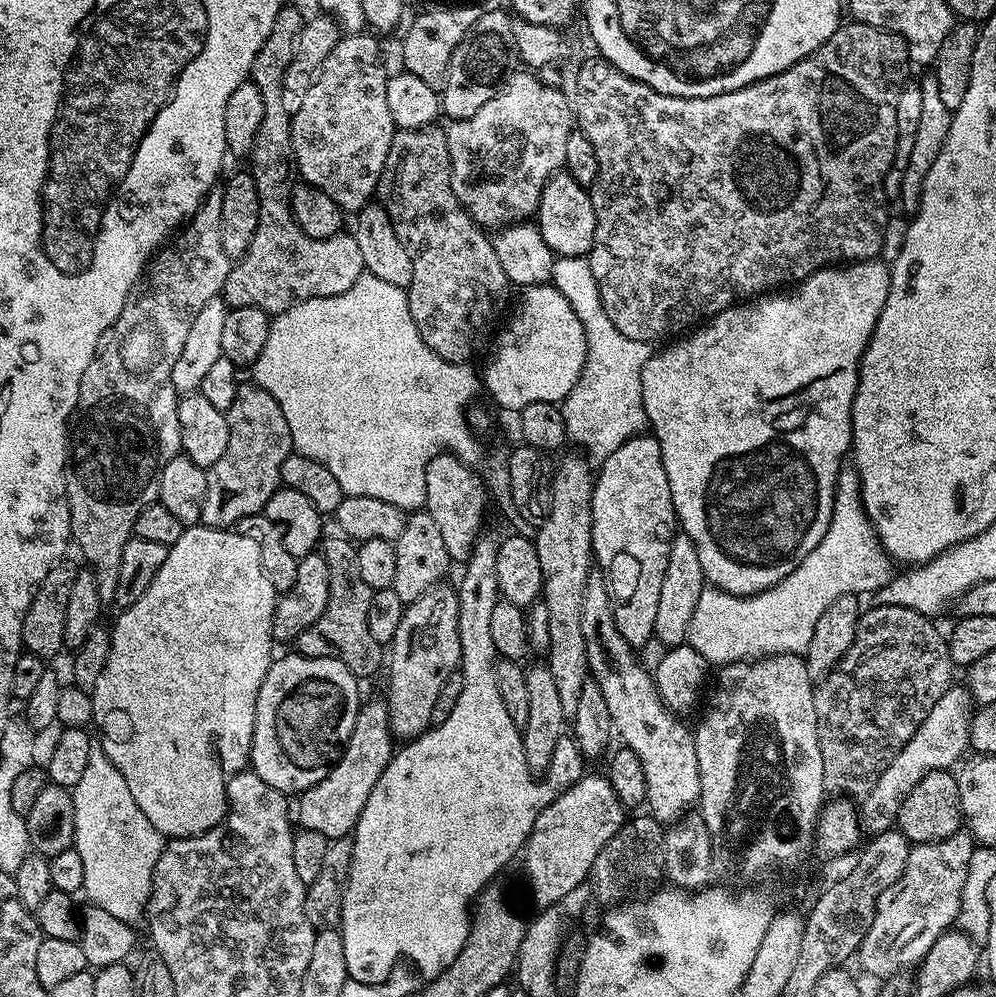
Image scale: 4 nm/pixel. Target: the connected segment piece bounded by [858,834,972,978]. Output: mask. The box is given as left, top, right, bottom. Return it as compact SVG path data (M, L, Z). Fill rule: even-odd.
M957 834L933 844L915 845L908 853L906 870L876 903L874 922L862 938L858 961L872 976L887 978L919 965L936 939L956 924L962 886L970 871L969 841Z

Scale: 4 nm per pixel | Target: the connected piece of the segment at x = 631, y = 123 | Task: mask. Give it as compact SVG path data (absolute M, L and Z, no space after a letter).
M844 22L829 40L818 46L818 50L797 64L791 64L770 78L762 78L738 90L706 98L658 94L658 90L650 90L650 86L613 68L607 60L595 59L579 61L578 88L574 101L575 127L586 134L586 138L590 138L598 158L598 178L590 185L596 229L592 249L586 259L590 270L594 270L598 294L602 294L602 306L606 314L610 314L610 322L614 322L614 326L618 326L626 338L657 342L663 336L675 337L737 302L759 297L769 290L783 289L780 288L783 284L795 285L822 268L843 266L858 260L874 260L881 255L884 227L890 217L890 211L884 205L884 179L896 157L898 94L909 79L910 69L908 44L898 34L869 24Z

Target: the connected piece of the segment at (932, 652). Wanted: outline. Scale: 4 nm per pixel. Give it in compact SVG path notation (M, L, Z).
M873 605L869 609L865 609L860 615L850 650L846 650L844 657L833 666L832 671L825 678L819 681L818 687L815 689L814 710L818 718L818 750L822 750L824 790L825 793L839 794L844 798L862 798L871 790L874 782L878 782L878 778L882 778L886 766L890 766L890 762L894 762L894 758L906 746L906 742L910 742L910 738L914 738L914 734L918 730L918 726L922 726L926 714L930 714L930 710L934 710L934 702L938 702L938 698L942 698L945 690L953 687L954 684L954 680L952 680L954 665L950 658L947 637L943 631L938 630L936 622L931 617L904 606L878 607Z

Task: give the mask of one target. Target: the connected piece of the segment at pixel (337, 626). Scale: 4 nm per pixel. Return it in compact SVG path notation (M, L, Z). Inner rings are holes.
M343 534L335 535L330 538L328 536L322 544L326 564L330 566L330 598L326 602L326 610L322 614L322 618L318 618L318 622L314 622L314 626L302 630L302 634L294 642L294 648L299 655L310 658L334 658L345 664L357 678L372 676L379 668L381 671L386 660L385 649L378 642L374 642L374 637L370 634L370 625L366 623L366 617L370 610L370 598L374 589L366 586L366 582L358 570L356 544Z

